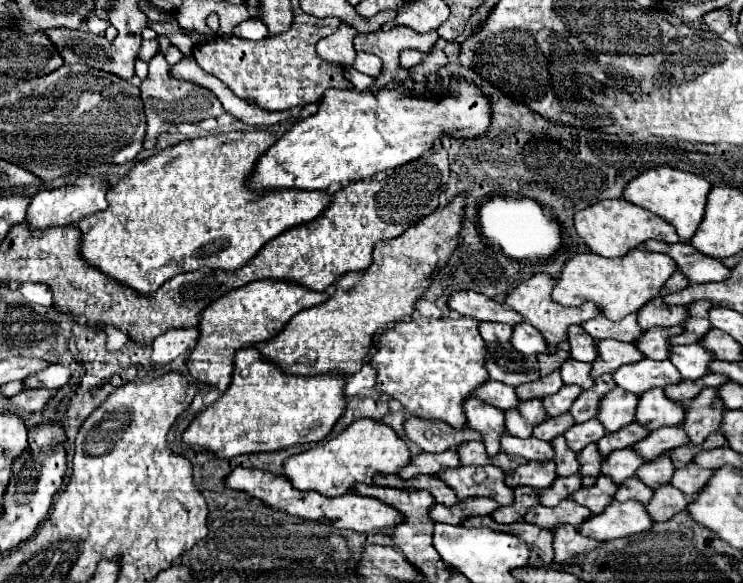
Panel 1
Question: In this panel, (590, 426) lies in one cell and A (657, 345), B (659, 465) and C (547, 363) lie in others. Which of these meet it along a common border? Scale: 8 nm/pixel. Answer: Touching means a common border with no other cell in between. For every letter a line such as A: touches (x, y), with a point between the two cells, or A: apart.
A: apart
B: apart
C: apart

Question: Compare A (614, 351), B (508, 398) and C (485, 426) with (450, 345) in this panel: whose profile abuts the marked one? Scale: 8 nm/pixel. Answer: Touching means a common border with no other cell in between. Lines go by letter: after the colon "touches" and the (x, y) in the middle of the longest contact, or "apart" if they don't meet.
A: apart
B: touches (479, 386)
C: touches (463, 410)

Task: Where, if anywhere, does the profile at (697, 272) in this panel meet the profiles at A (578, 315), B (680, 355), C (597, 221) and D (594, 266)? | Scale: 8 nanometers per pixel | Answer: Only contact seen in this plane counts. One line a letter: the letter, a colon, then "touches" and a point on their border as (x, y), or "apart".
A: apart
B: apart
C: touches (659, 241)
D: touches (661, 253)

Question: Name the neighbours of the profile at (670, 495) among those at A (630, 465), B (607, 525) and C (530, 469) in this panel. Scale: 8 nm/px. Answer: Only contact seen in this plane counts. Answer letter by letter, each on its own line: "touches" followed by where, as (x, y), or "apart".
A: apart
B: touches (648, 513)
C: apart

